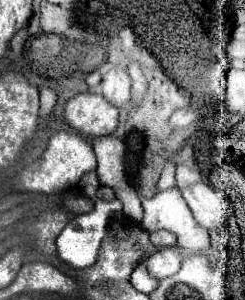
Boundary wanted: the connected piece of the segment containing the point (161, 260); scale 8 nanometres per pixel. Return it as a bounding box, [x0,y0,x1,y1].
[142,249,180,279]

